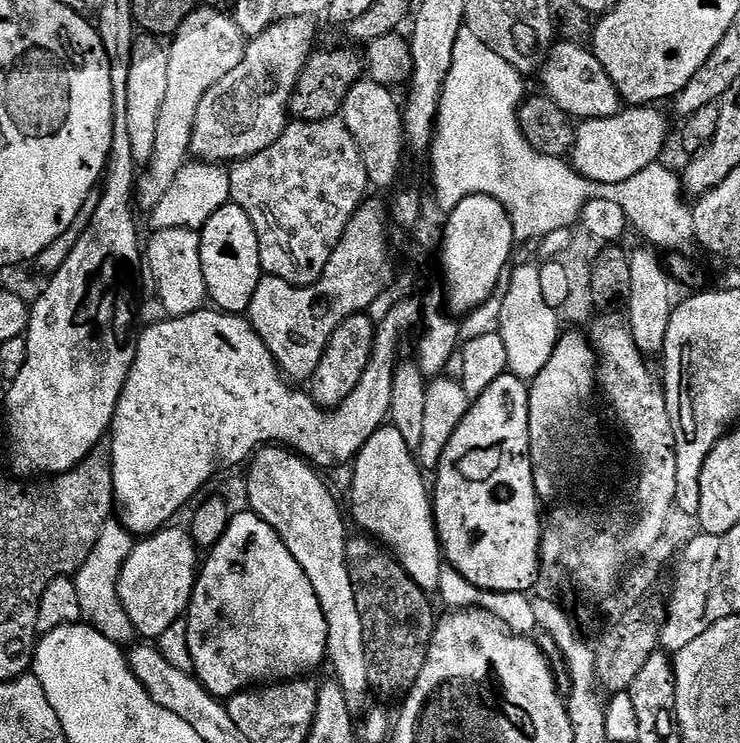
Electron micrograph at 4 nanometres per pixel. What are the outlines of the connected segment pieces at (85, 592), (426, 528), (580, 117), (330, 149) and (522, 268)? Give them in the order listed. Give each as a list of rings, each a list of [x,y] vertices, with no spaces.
[[[108,519],[102,526],[102,534],[98,534],[98,542],[94,542],[94,550],[90,550],[90,558],[86,558],[86,562],[76,571],[74,577],[81,617],[97,628],[103,636],[110,638],[110,642],[121,646],[131,645],[138,636],[119,594],[120,575],[126,558],[130,558],[133,543],[132,533],[119,519]]]
[[[385,424],[371,435],[353,467],[352,514],[359,529],[394,551],[396,559],[420,589],[437,593],[444,567],[443,548],[436,530],[432,494],[413,449],[396,427]]]
[[[560,42],[547,53],[538,77],[544,83],[543,95],[548,96],[567,116],[577,121],[597,120],[618,115],[622,110],[620,91],[606,74],[602,62],[598,62],[595,52],[582,44]]]
[[[340,118],[322,122],[296,120],[289,123],[274,146],[266,146],[266,150],[250,158],[235,161],[228,177],[231,203],[246,210],[250,222],[254,222],[260,243],[261,269],[274,278],[301,286],[312,284],[326,270],[330,254],[334,254],[334,246],[338,246],[350,218],[364,203],[370,191],[358,143]]]
[[[539,263],[520,264],[511,271],[510,290],[507,291],[506,300],[502,302],[499,333],[502,342],[506,342],[508,372],[530,382],[535,376],[542,374],[546,362],[550,362],[554,346],[562,335],[562,320],[557,309],[552,308],[550,302],[546,302],[546,294],[542,290],[544,273]]]

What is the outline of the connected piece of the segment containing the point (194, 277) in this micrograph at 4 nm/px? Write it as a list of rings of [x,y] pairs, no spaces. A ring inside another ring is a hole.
[[[167,228],[155,231],[146,244],[146,264],[156,284],[156,296],[171,319],[188,317],[201,311],[207,303],[208,287],[202,272],[200,235],[195,229]]]

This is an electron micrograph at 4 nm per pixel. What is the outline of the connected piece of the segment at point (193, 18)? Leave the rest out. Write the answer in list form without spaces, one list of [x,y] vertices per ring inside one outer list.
[[[201,6],[182,22],[182,26],[171,37],[168,48],[168,72],[166,98],[162,102],[162,111],[158,116],[158,135],[154,140],[154,155],[151,162],[139,173],[135,199],[139,207],[150,210],[166,198],[166,190],[174,186],[174,178],[189,163],[192,151],[192,135],[194,134],[194,117],[198,115],[198,102],[238,62],[242,62],[246,38],[242,30],[225,12],[217,12],[215,8]]]

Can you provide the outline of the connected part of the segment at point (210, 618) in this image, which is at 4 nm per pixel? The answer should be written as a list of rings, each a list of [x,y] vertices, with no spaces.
[[[251,510],[233,515],[228,524],[226,534],[207,553],[208,561],[203,561],[196,577],[196,588],[192,592],[192,601],[188,603],[186,619],[188,622],[188,637],[190,638],[190,652],[192,666],[197,680],[203,684],[210,695],[217,698],[231,698],[238,692],[251,689],[253,686],[264,686],[269,682],[291,681],[307,677],[320,663],[325,663],[327,657],[327,624],[326,617],[319,605],[318,596],[310,584],[310,578],[302,570],[299,562],[291,556],[290,550],[283,544],[282,538],[260,516]]]

